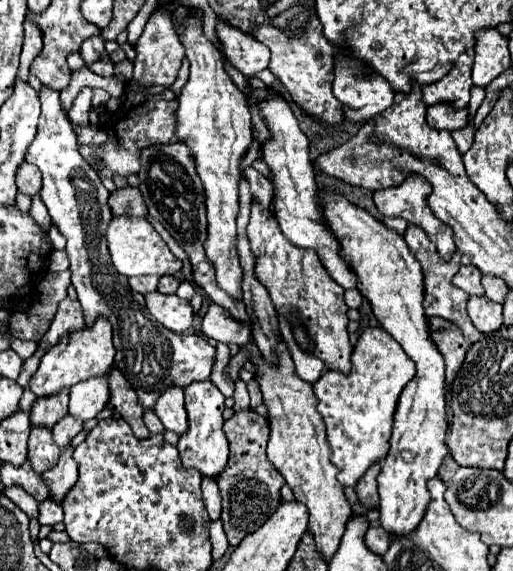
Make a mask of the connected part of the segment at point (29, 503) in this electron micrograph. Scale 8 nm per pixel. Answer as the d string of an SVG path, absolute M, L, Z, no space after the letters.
M6 487L6 497L12 499L28 517L38 517L38 501L26 491L20 491L20 487Z

